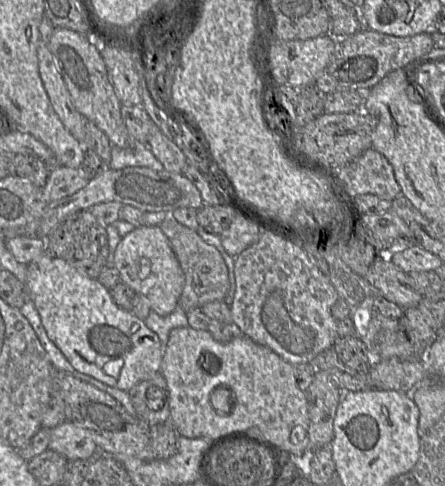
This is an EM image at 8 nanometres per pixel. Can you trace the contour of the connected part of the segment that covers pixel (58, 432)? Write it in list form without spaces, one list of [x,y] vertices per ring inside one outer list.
[[[64,421],[51,430],[49,448],[67,460],[89,460],[96,450],[91,432],[72,422]]]

